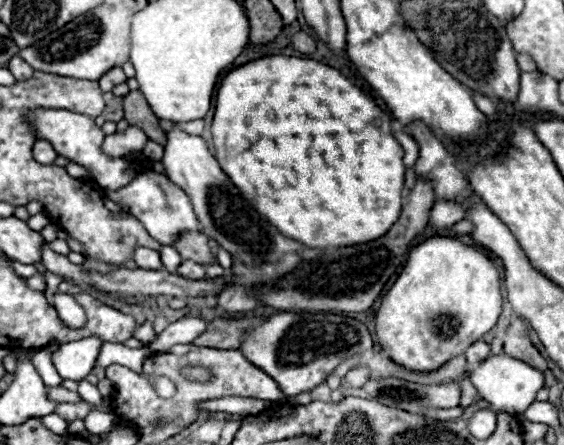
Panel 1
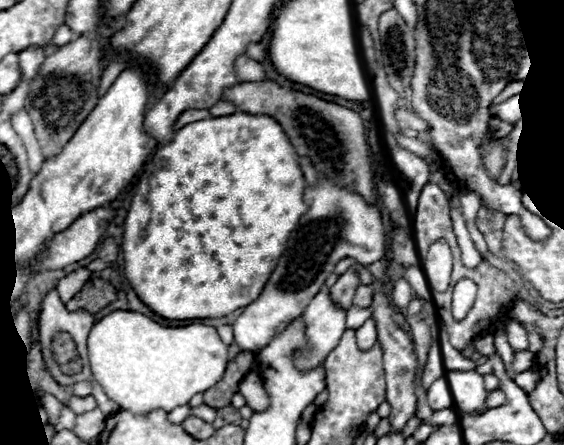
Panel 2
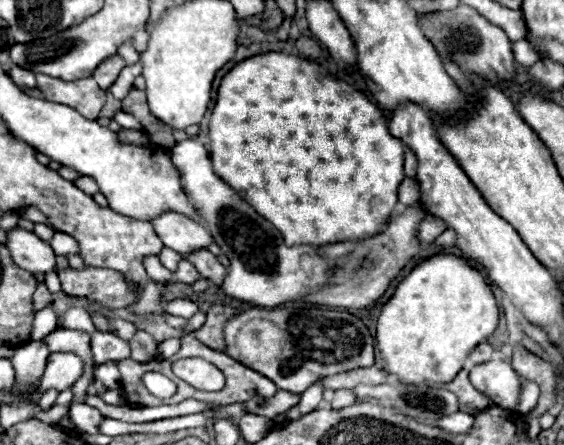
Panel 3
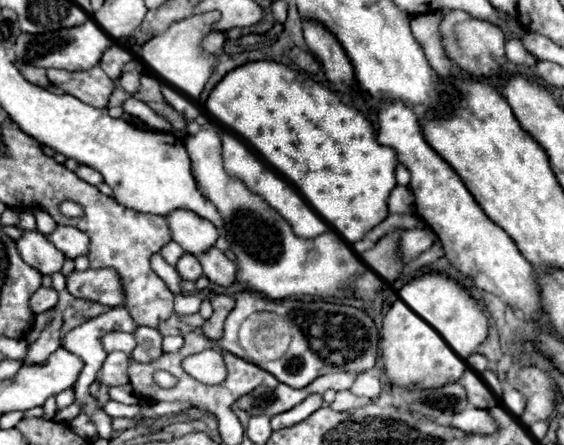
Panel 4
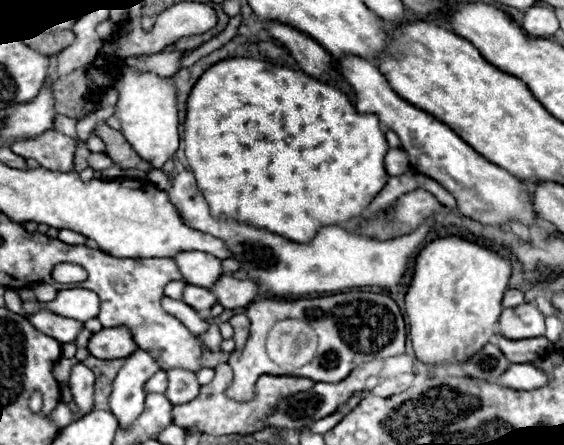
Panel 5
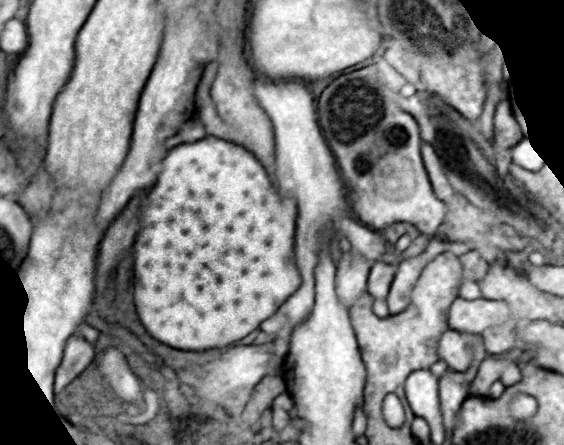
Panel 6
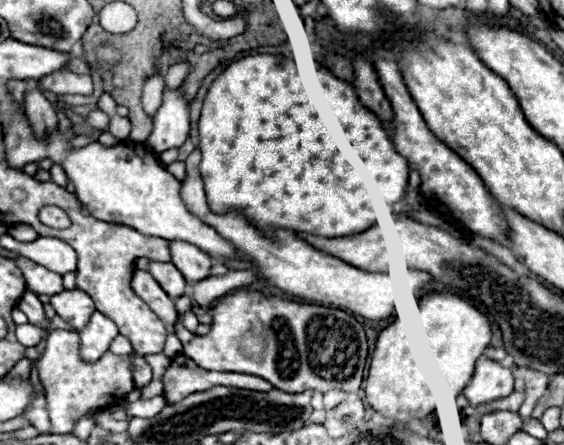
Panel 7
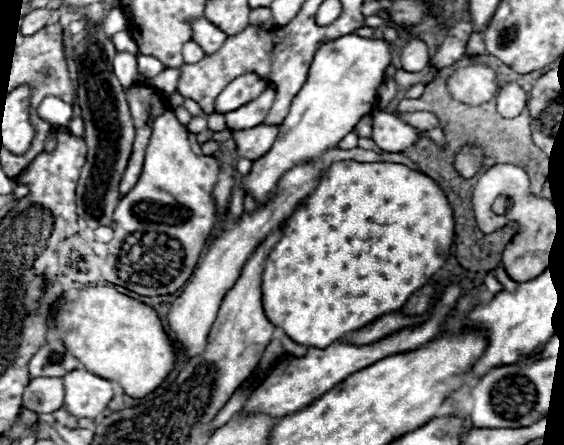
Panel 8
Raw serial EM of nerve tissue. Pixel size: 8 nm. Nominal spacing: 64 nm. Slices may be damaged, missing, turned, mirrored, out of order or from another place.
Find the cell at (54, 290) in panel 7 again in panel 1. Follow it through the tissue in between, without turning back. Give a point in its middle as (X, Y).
(24, 246)

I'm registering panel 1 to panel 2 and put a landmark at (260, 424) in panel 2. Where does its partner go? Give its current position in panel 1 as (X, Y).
(95, 136)

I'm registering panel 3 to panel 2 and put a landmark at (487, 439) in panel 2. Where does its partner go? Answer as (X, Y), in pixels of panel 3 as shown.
(16, 368)

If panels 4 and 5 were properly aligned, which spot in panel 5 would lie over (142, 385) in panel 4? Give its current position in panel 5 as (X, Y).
(185, 422)

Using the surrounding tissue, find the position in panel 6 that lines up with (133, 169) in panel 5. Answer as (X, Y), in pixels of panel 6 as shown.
(275, 381)

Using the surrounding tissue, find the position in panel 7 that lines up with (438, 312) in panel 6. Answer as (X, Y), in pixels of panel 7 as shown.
(114, 309)

